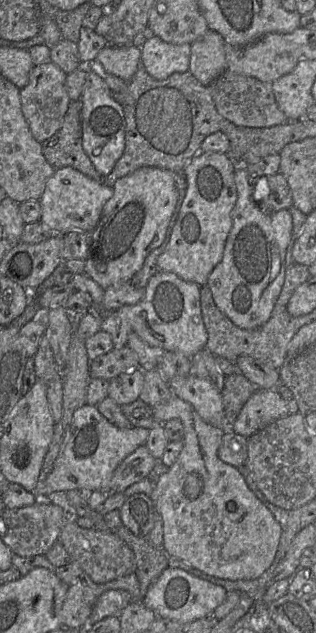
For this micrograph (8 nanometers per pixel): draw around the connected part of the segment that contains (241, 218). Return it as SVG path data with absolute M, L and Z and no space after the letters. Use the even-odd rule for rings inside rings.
M237 164L234 171L237 200L231 212L232 228L229 232L222 260L210 273L206 285L210 288L214 302L236 326L256 329L271 317L274 305L281 292L286 272L285 255L292 234L292 215L289 209L276 212L264 211L253 199L253 185L249 183L244 164Z

